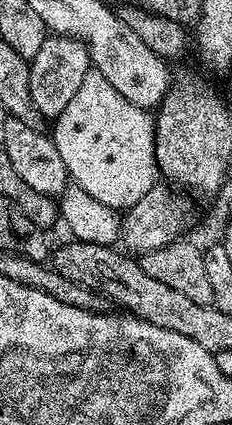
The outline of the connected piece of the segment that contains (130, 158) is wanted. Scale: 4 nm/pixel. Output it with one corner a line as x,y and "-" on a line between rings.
90,68
83,83
59,116
54,118
51,136
74,184
103,205
126,211
159,183
161,168
156,163
155,119
146,108
133,105
114,89
105,75

